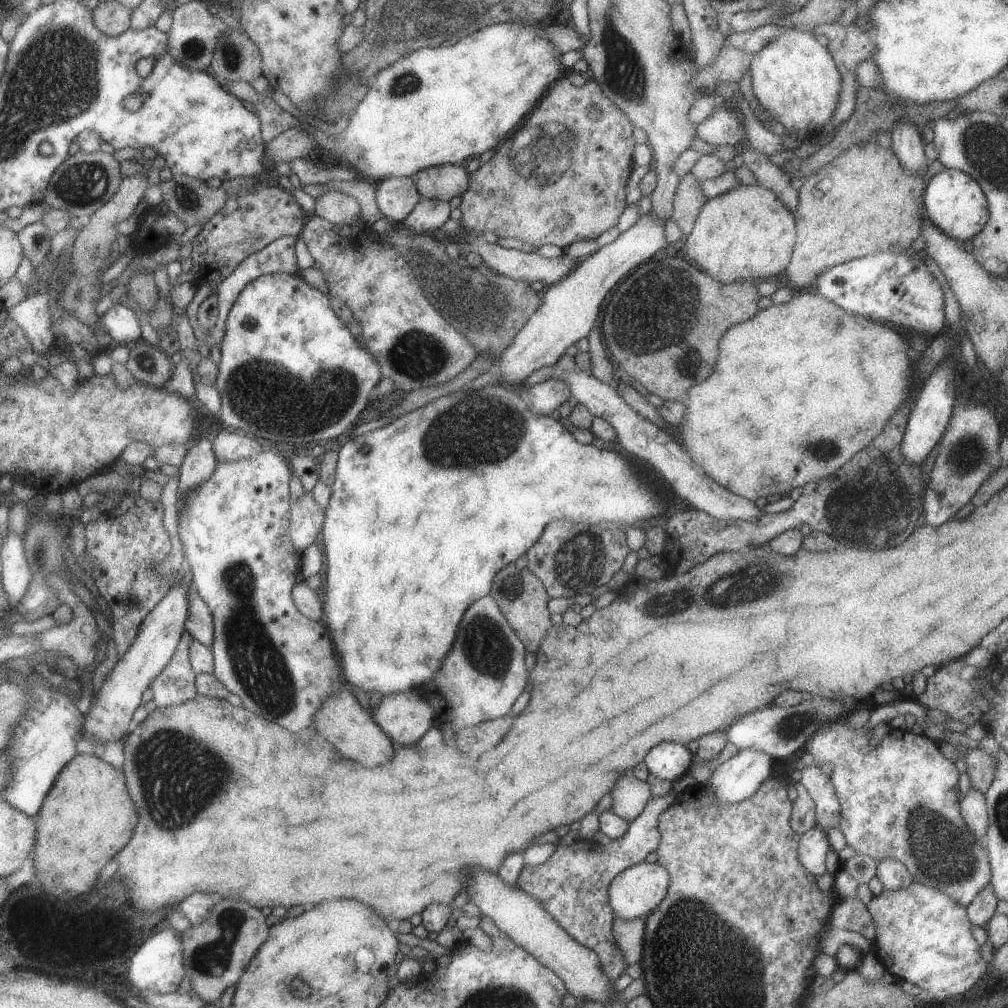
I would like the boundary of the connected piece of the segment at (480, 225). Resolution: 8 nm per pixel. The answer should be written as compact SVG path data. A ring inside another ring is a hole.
M560 78L555 83L549 86L547 92L540 98L539 106L534 106L531 112L523 117L523 126L515 126L515 130L511 129L509 133L503 137L501 143L494 149L493 155L485 163L481 163L478 169L471 172L469 184L466 191L461 195L461 203L458 208L461 211L462 217L460 218L460 228L467 230L470 233L477 235L483 234L485 231L492 232L498 239L519 239L523 242L528 242L533 246L540 247L543 244L556 244L564 249L572 242L581 239L595 240L599 234L608 228L615 227L617 218L625 204L625 184L627 178L631 174L632 164L632 150L635 146L634 138L632 137L632 130L634 127L631 121L621 112L602 92L599 85L595 81L588 81L577 88L566 78ZM593 104L599 108L601 115L590 119L587 117L587 110ZM567 214L569 222L565 228L559 228L557 222L561 220L561 216Z

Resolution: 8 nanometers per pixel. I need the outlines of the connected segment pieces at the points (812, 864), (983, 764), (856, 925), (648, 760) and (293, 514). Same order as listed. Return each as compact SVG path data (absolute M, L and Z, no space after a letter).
M811 827L807 832L799 835L797 858L804 869L812 876L821 876L825 871L825 856L831 849L826 833L819 827Z
M967 749L961 754L965 760L965 771L970 778L970 788L984 793L991 784L996 760L981 749Z
M856 896L833 906L828 926L858 932L867 940L873 940L875 936L870 912Z
M663 742L647 752L644 763L653 776L674 782L689 773L693 758L694 753L685 745Z
M304 492L299 500L290 504L288 536L297 552L319 539L323 519L324 510L315 504L311 493Z

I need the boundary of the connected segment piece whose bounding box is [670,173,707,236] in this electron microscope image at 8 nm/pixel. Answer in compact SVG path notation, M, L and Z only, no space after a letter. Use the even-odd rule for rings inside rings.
M691 173L684 174L678 182L672 198L670 219L686 236L691 232L695 219L707 200L698 182Z

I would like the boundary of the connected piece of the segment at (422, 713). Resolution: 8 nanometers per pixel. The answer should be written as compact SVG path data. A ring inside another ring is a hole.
M414 690L386 694L369 711L381 730L397 745L413 745L435 726L434 710Z

